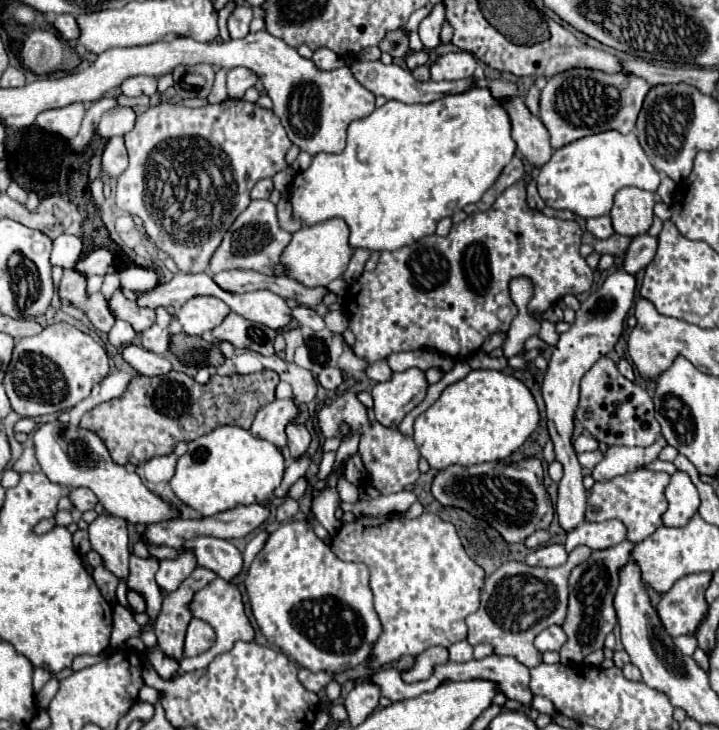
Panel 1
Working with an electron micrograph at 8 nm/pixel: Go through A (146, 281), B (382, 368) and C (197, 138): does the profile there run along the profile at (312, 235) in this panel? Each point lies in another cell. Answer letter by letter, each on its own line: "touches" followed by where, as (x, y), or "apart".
A: apart
B: apart
C: apart

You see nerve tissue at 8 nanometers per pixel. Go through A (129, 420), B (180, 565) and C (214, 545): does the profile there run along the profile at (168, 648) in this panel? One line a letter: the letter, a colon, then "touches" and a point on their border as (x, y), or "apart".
A: apart
B: touches (181, 583)
C: touches (208, 568)

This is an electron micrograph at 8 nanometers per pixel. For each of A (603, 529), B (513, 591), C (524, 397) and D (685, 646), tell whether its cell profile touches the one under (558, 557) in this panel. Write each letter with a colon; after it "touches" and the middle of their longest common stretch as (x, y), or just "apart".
A: touches (565, 548)
B: touches (546, 566)
C: apart
D: apart

